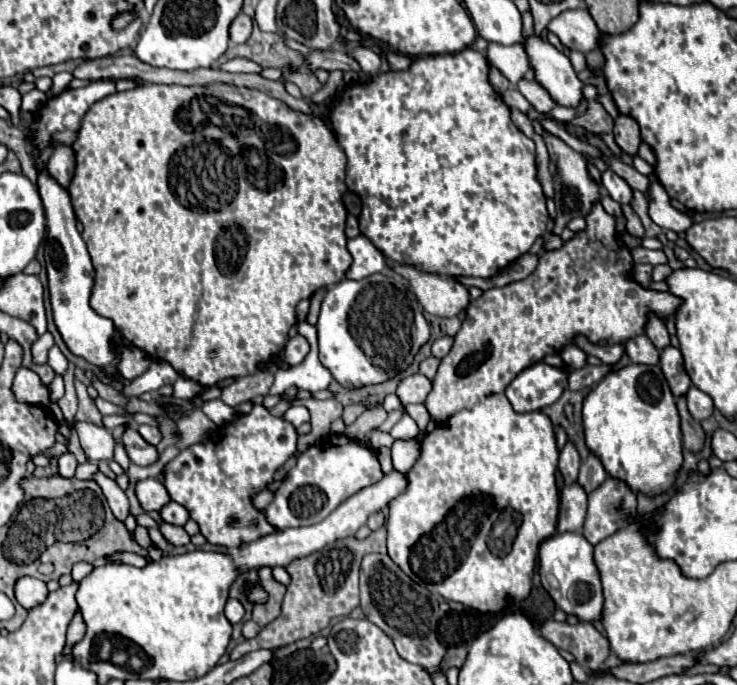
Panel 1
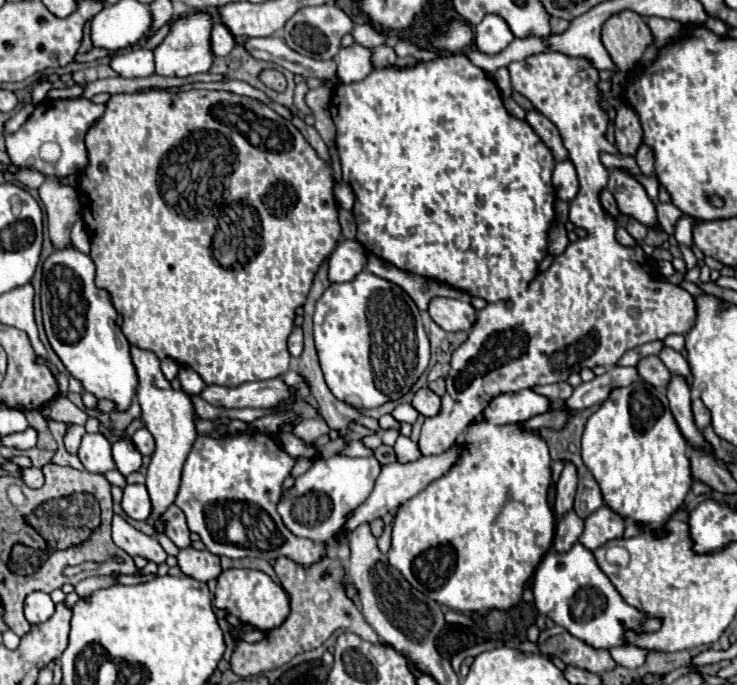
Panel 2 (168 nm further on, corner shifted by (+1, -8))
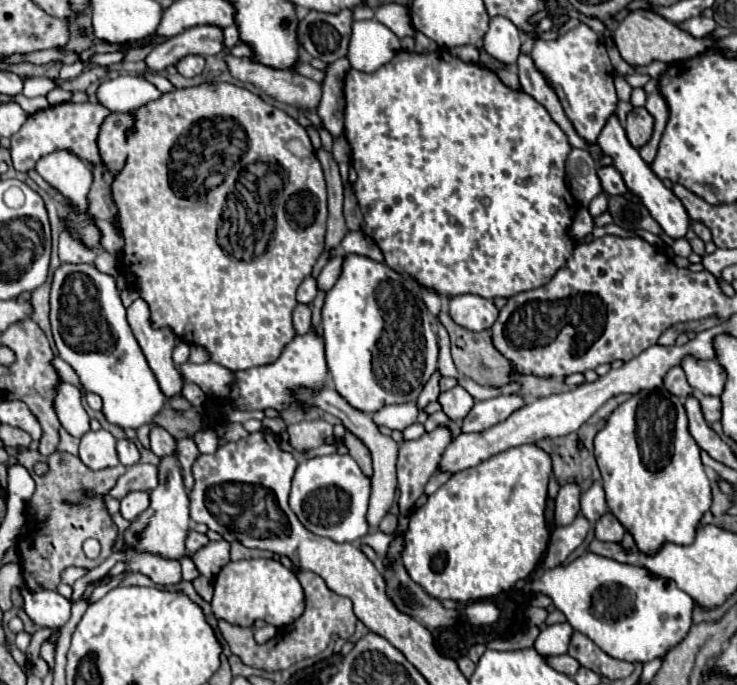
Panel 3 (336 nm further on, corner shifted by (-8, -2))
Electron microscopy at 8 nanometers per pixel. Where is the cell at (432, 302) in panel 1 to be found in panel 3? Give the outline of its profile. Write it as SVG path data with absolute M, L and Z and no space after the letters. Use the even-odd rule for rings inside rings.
M462 294L450 298L450 318L472 332L486 330L494 324L494 318L498 316L498 308L492 304L492 300L486 300L482 296L474 294Z

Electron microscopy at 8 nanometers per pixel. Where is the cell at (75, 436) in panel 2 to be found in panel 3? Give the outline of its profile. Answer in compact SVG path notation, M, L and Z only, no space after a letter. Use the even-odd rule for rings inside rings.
M60 382L58 394L54 400L54 408L58 414L60 424L66 428L68 434L82 438L90 430L90 418L80 402L82 392L68 382Z

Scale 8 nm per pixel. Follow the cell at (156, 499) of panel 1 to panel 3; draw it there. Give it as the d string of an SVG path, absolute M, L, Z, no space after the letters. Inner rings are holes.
M136 490L122 498L120 512L126 520L136 520L148 506L150 506L150 494L144 490Z

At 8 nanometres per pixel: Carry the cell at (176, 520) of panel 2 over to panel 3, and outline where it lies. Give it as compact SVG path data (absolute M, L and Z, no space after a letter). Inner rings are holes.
M190 530L188 536L186 536L186 550L190 554L194 554L194 550L200 550L202 546L206 546L206 542L208 542L208 538L204 534L200 534L196 530Z

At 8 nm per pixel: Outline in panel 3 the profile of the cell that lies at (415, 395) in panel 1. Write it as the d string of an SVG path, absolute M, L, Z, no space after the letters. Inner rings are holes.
M454 386L452 390L448 390L448 392L442 392L440 396L438 396L438 402L440 402L440 406L442 406L442 410L444 410L444 414L450 418L450 420L454 420L454 422L462 422L464 420L464 416L472 410L472 396L462 388L462 386Z

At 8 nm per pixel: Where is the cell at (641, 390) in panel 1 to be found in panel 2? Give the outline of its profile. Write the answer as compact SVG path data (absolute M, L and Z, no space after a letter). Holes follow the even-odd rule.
M643 380L613 390L609 400L605 400L599 410L587 420L583 432L583 462L597 480L605 504L613 508L613 512L617 512L621 518L633 518L637 524L651 532L661 532L661 528L665 528L665 520L669 520L673 512L685 504L685 496L691 490L693 482L687 442L669 410L667 396Z

